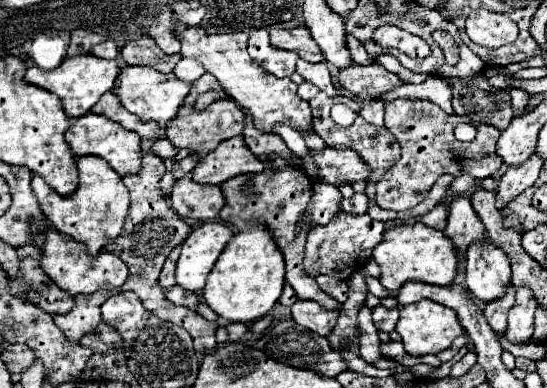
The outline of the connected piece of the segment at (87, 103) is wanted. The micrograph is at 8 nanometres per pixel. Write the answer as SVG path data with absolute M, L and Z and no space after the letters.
M76 55L76 57L66 57L56 69L44 71L36 65L30 65L26 71L26 81L32 85L38 85L50 93L56 93L62 101L62 107L68 117L80 117L88 113L96 105L96 101L106 93L114 89L114 83L120 75L120 67L116 61L106 61L96 55Z

